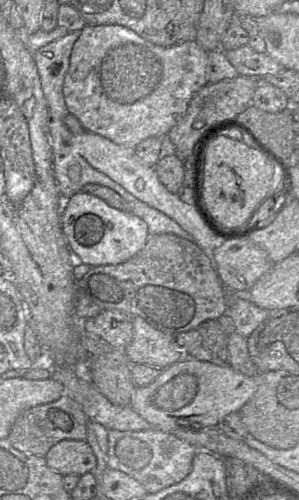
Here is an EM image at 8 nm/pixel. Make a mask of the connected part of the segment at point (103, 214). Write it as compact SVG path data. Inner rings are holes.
M84 192L68 199L61 214L61 228L73 253L73 267L82 263L91 266L124 263L140 252L150 237L148 225L143 219L112 208L102 199Z

